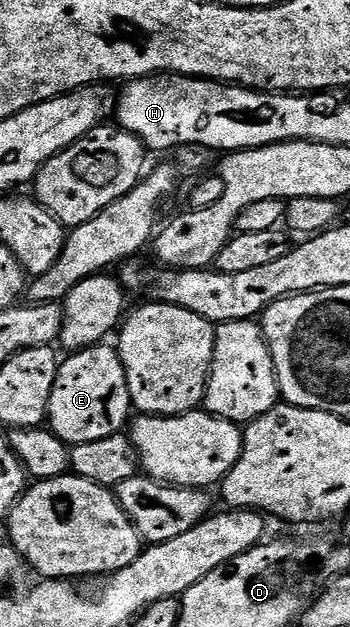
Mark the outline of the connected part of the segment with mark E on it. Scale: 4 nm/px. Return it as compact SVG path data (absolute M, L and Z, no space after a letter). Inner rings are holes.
M96 345L85 347L78 353L68 354L59 364L59 372L53 381L53 393L49 393L49 409L46 422L49 430L68 445L85 441L101 441L101 437L120 434L128 426L133 415L131 394L127 384L127 374L114 346Z

